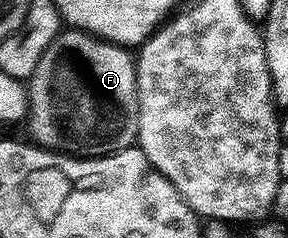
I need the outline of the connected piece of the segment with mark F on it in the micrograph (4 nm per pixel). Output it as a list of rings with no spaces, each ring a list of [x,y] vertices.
[[[63,31],[48,46],[36,74],[28,81],[30,94],[29,139],[47,152],[61,152],[79,160],[104,160],[138,144],[140,102],[138,101],[138,66],[129,47],[100,40],[89,32]]]

